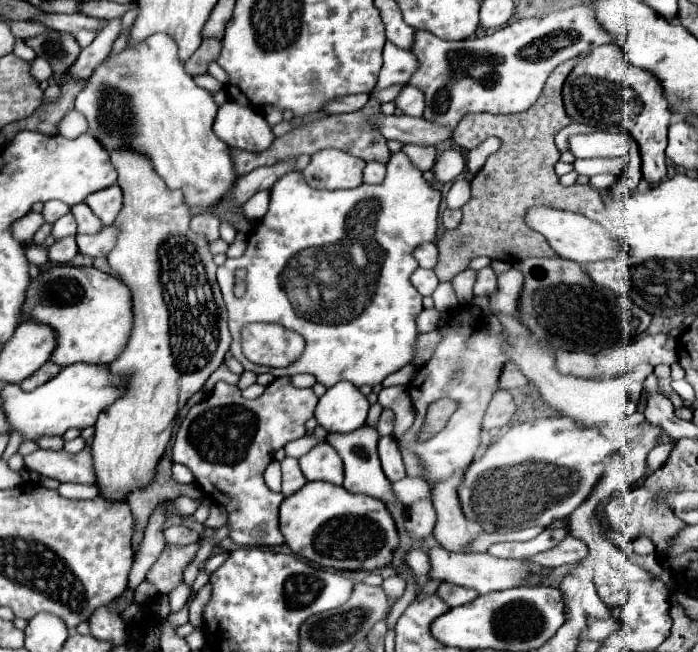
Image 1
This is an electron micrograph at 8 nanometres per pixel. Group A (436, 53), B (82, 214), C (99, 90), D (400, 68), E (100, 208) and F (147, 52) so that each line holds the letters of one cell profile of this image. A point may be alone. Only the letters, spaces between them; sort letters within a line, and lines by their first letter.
A
B
C F
D
E

